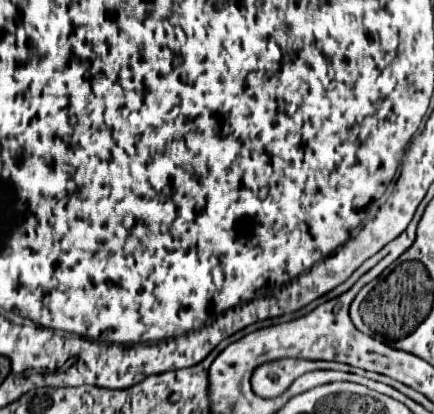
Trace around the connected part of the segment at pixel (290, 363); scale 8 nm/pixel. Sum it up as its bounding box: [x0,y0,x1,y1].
[251,358,365,398]

